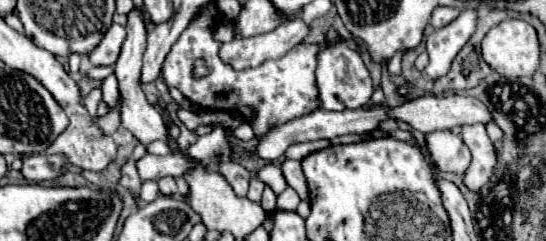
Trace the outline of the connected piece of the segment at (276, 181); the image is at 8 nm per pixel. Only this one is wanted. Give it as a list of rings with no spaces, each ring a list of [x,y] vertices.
[[[267,164],[267,166],[261,168],[255,176],[257,176],[259,180],[263,180],[265,184],[269,184],[277,196],[287,188],[285,176],[283,176],[283,172],[281,172],[281,168],[279,168],[277,164]]]

